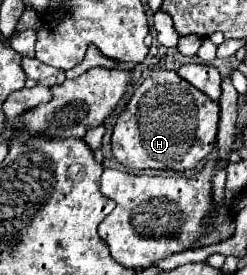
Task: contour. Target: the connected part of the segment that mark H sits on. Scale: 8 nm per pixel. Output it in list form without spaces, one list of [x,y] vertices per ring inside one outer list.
[[[156,71],[136,87],[112,133],[112,153],[128,169],[188,171],[210,155],[218,131],[218,103],[182,81],[176,71]]]

